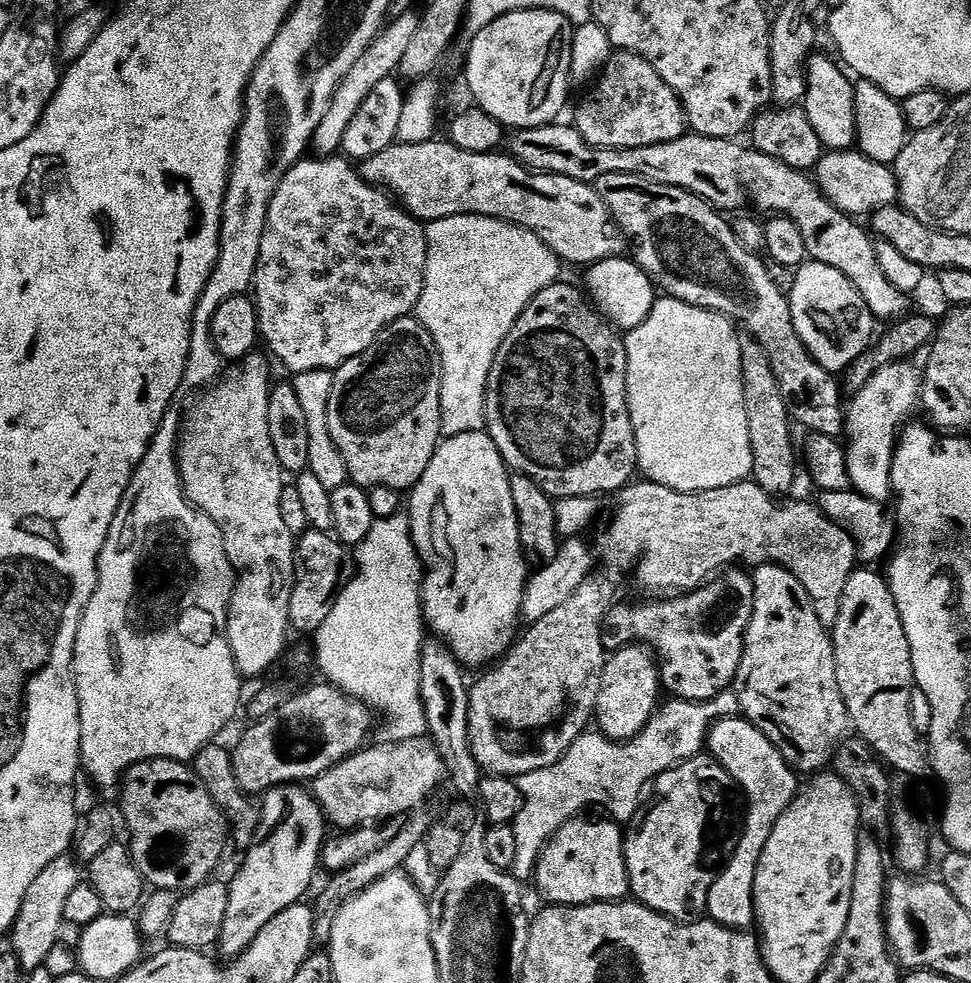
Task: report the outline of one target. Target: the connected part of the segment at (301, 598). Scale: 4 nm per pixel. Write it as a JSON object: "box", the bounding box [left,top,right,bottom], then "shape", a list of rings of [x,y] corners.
{"box":[288,530,354,634],"shape":[[[309,530],[296,542],[296,581],[290,594],[288,622],[293,633],[314,634],[330,618],[336,595],[344,589],[354,568],[354,556],[349,545],[337,540],[332,532]]]}

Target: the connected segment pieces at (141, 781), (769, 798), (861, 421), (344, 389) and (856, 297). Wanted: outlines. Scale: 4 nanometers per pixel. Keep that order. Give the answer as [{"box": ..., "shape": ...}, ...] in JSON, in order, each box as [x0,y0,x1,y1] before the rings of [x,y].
[{"box":[122,760,226,894],"shape":[[[143,760],[124,773],[123,788],[122,820],[125,825],[128,823],[128,853],[145,885],[152,890],[183,894],[213,879],[212,871],[224,856],[226,821],[195,771],[182,760]]]},{"box":[707,718,798,930],"shape":[[[729,718],[718,720],[708,734],[707,751],[732,775],[735,787],[744,791],[748,799],[748,813],[744,816],[744,829],[740,841],[731,849],[726,863],[719,869],[716,881],[708,895],[707,915],[724,928],[748,930],[753,927],[756,907],[752,905],[752,887],[756,877],[756,867],[762,850],[772,833],[772,827],[781,814],[787,810],[798,795],[797,773],[787,764],[784,756],[762,730],[758,730],[748,720]]]},{"box":[846,362,922,500],"shape":[[[912,362],[886,365],[870,378],[866,386],[855,391],[846,408],[846,451],[852,488],[872,500],[893,499],[892,463],[902,429],[922,400],[922,372]]]},{"box":[328,316,442,490],"shape":[[[404,316],[398,322],[394,322],[382,335],[362,354],[350,358],[341,368],[334,372],[334,390],[330,390],[330,406],[328,407],[328,421],[330,422],[330,434],[334,438],[334,446],[342,454],[342,458],[348,467],[348,478],[351,483],[365,490],[377,488],[378,486],[390,486],[401,490],[411,490],[426,474],[426,466],[430,466],[430,458],[434,458],[436,448],[441,442],[442,433],[440,431],[440,355],[436,349],[434,338],[430,330],[420,323],[419,319],[412,316]]]},{"box":[787,262,874,374],"shape":[[[805,262],[795,269],[792,292],[787,293],[788,305],[794,318],[794,330],[813,358],[833,374],[849,368],[873,343],[874,317],[862,294],[834,266]]]}]

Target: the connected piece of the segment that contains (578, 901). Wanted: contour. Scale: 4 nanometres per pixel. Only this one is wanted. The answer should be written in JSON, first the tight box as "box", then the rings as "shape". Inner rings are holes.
{"box":[534,818,629,906],"shape":[[[573,818],[553,833],[536,861],[534,881],[540,896],[552,906],[582,906],[622,900],[629,895],[624,857],[624,832],[608,818]]]}

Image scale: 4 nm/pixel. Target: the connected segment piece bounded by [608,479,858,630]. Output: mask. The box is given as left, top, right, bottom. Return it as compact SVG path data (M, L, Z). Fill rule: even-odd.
M751 479L741 480L739 484L722 486L718 490L706 490L705 492L675 492L661 484L651 482L633 482L619 493L620 505L616 508L616 513L612 516L612 525L608 528L608 536L612 539L612 544L616 548L621 548L624 552L629 552L632 556L640 556L640 561L636 564L636 580L648 591L648 594L687 594L694 588L713 579L721 570L729 566L759 566L761 564L781 564L806 590L806 594L812 600L812 607L815 608L818 618L824 627L831 630L836 624L838 610L842 602L842 590L852 571L858 564L858 549L849 533L841 525L834 523L823 515L815 503L807 504L804 500L792 500L793 498L777 498L771 496L762 486L758 486Z

